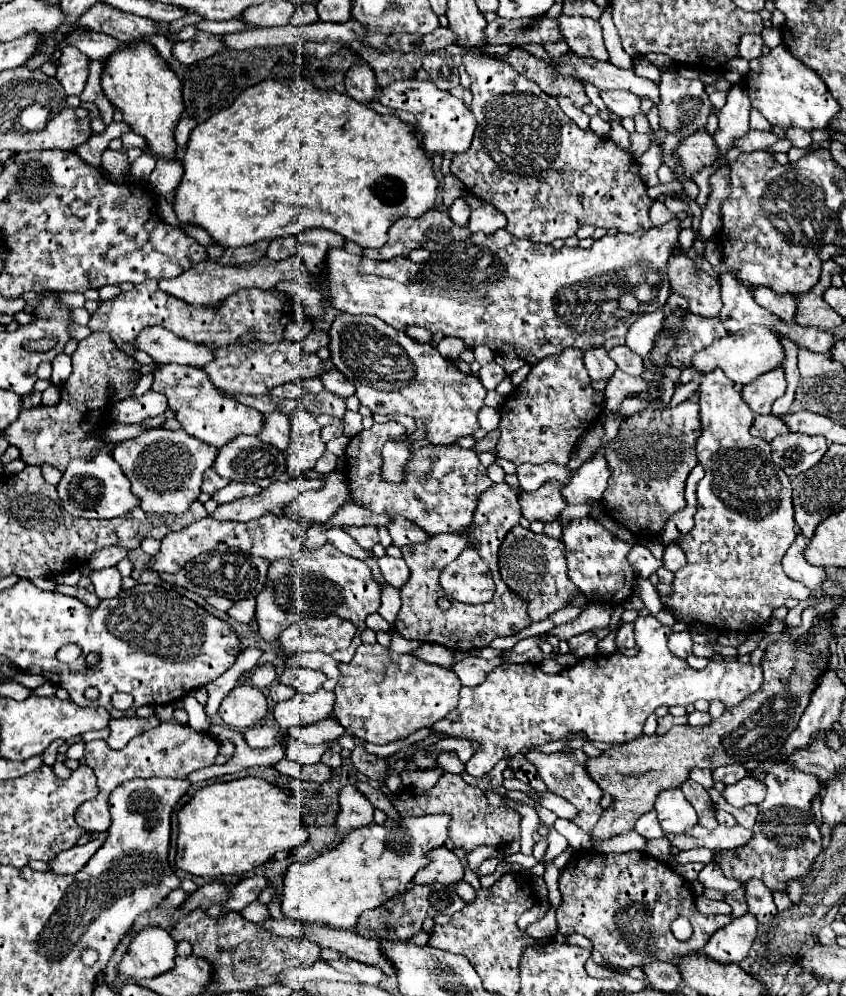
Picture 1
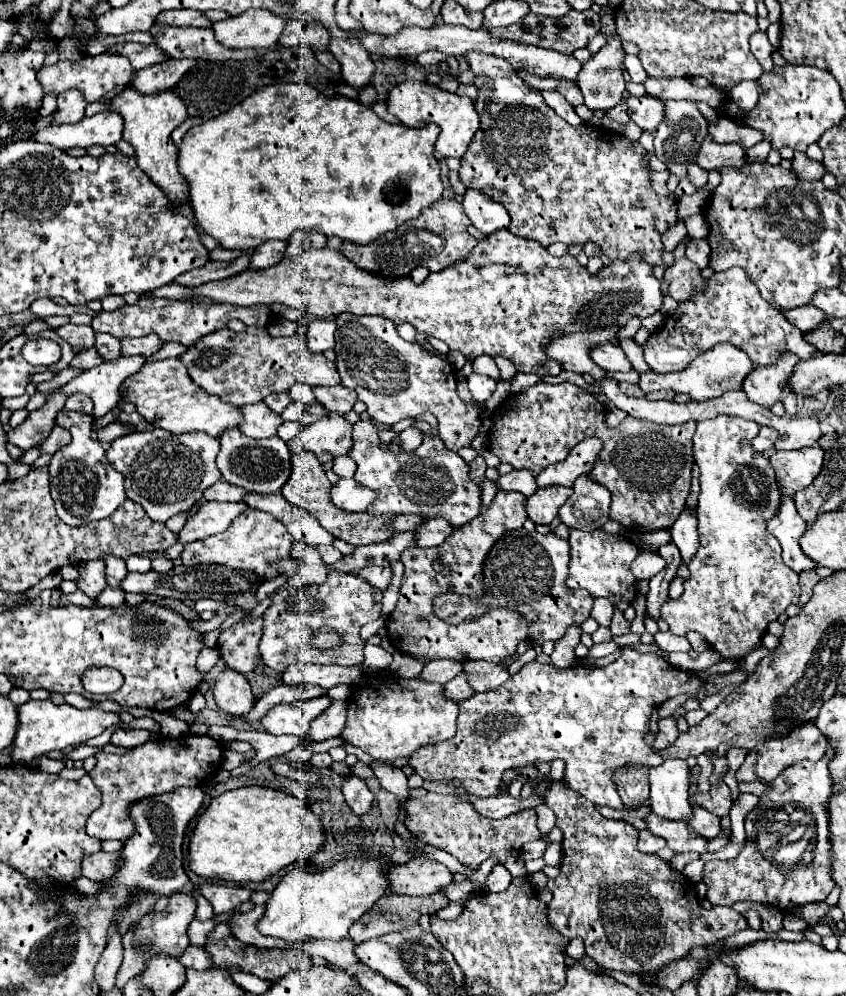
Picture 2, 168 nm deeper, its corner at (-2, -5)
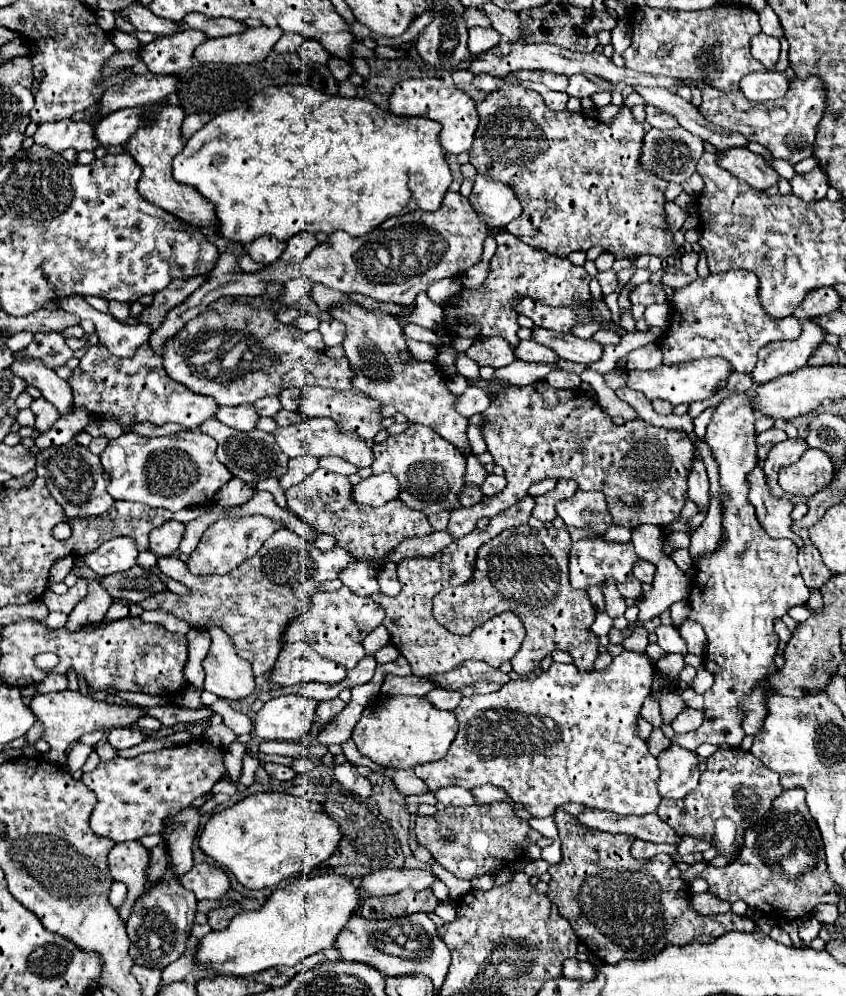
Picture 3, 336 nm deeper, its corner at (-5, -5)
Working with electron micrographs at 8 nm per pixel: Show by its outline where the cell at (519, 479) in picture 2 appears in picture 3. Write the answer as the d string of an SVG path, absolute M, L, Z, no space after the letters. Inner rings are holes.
M489 474L489 476L485 478L485 482L481 484L481 492L483 492L485 496L495 496L495 494L503 492L503 488L507 486L505 482L507 482L507 480L505 480L505 476L495 476L495 474Z

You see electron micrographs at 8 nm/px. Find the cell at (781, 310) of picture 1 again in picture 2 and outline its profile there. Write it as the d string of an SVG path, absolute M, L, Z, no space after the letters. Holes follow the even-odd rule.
M808 304L804 308L794 308L794 310L782 310L782 314L786 316L786 320L790 324L794 324L796 328L800 328L802 332L810 332L816 326L820 326L820 322L828 320L828 316L824 316L824 312L820 312L812 304Z

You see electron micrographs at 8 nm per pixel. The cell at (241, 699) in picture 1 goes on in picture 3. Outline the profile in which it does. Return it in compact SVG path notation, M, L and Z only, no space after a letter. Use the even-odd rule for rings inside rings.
M209 628L211 648L203 660L205 690L225 700L247 698L255 690L251 664L237 656L233 642L221 628Z

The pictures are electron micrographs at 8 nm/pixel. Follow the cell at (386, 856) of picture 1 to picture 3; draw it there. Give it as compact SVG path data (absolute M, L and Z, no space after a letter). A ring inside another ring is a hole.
M321 874L321 876L297 880L289 884L287 888L277 888L259 910L239 912L237 916L233 916L227 928L211 930L207 936L203 936L199 940L195 958L199 964L207 968L209 976L241 976L243 978L243 976L253 976L275 966L295 966L299 960L311 954L317 954L325 948L331 948L335 944L335 936L341 932L343 924L347 924L359 900L361 896L359 896L357 884L345 876Z

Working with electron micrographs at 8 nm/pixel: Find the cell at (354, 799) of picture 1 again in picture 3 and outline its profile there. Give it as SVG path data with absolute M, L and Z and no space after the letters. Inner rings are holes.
M345 762L341 766L335 766L333 768L335 772L335 778L343 784L343 788L347 788L349 792L357 794L357 796L371 796L371 782L367 778L363 778L357 768L351 764L351 762Z

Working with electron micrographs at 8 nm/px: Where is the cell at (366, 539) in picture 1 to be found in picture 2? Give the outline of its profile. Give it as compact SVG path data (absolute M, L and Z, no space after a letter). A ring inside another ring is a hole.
M300 452L292 458L292 474L288 478L288 482L282 488L282 496L300 506L302 510L306 510L308 514L312 514L322 528L326 528L328 532L332 532L336 538L350 542L354 546L364 546L364 544L378 544L384 542L392 536L392 530L388 526L392 516L368 516L368 514L348 514L348 512L338 512L338 508L334 504L330 504L328 500L328 492L330 492L332 484L328 482L326 474L324 474L324 466L318 462L316 454L312 452Z

